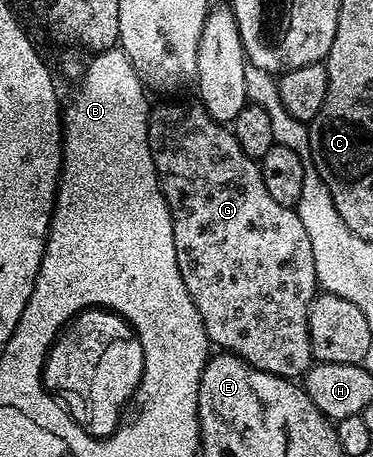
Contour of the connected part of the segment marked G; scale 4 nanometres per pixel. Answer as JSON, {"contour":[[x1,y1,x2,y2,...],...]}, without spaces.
{"contour":[[192,102,192,104,163,104,160,108,158,108,158,106,152,107,147,129,149,130,149,146,151,147,153,158,155,159,157,178,159,179,161,190,165,194,165,202,169,206,169,214,173,222,173,246,177,250,177,270,181,270,181,282,185,282,185,290,189,290,189,298,193,298,193,306,197,306,197,314,201,314,201,322,207,331,208,341,210,341,214,347,216,344,216,349,229,352,233,356,240,356,246,364,253,365,257,370,265,370,269,374,277,374,278,376,286,376,288,378,302,377,313,363,307,319,309,318,311,302,317,295,317,281,315,279,315,267,313,266,313,242,309,242,309,234,305,234,305,226,301,226,301,218,298,212,296,212,294,208,281,206,281,202,276,202,276,200,269,195,269,190,265,190,265,178,261,178,261,170,259,169,258,163,253,158,249,158,245,155,241,150,241,146,237,146,237,138,235,137,234,131,232,131,230,127,224,126,220,121,213,119,213,117,203,109,202,104]]}

